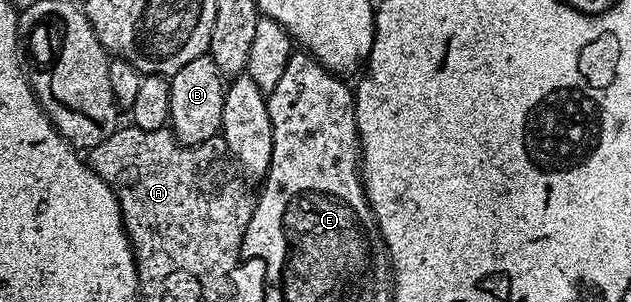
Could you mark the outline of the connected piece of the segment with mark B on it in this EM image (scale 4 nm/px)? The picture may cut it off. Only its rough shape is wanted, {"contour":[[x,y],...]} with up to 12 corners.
{"contour":[[210,54],[169,79],[170,130],[184,147],[221,131],[225,76]]}

